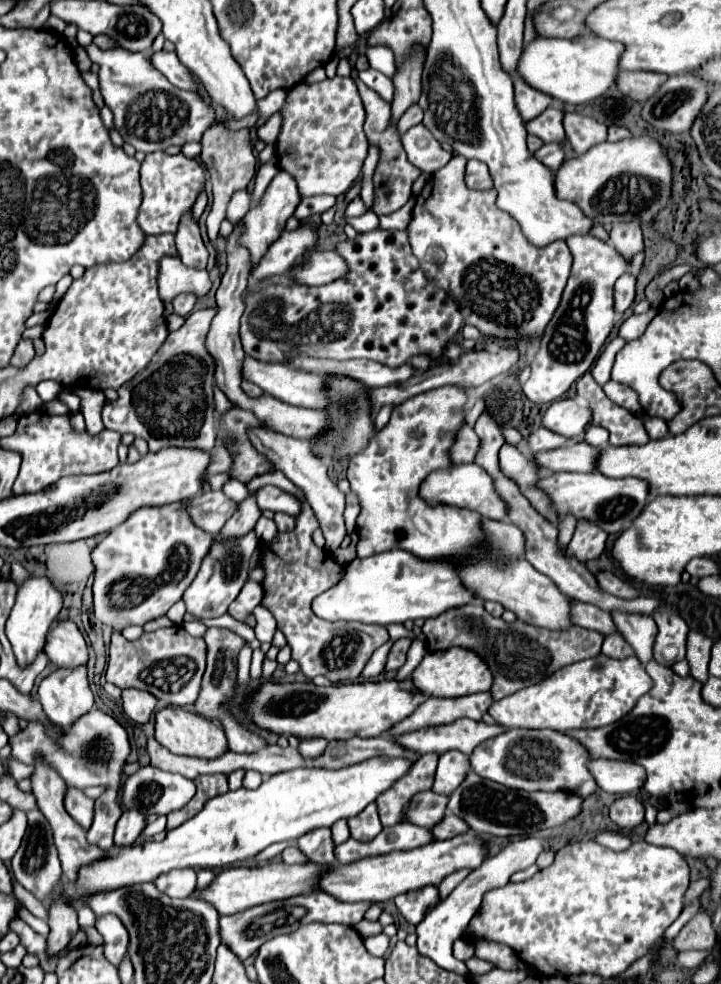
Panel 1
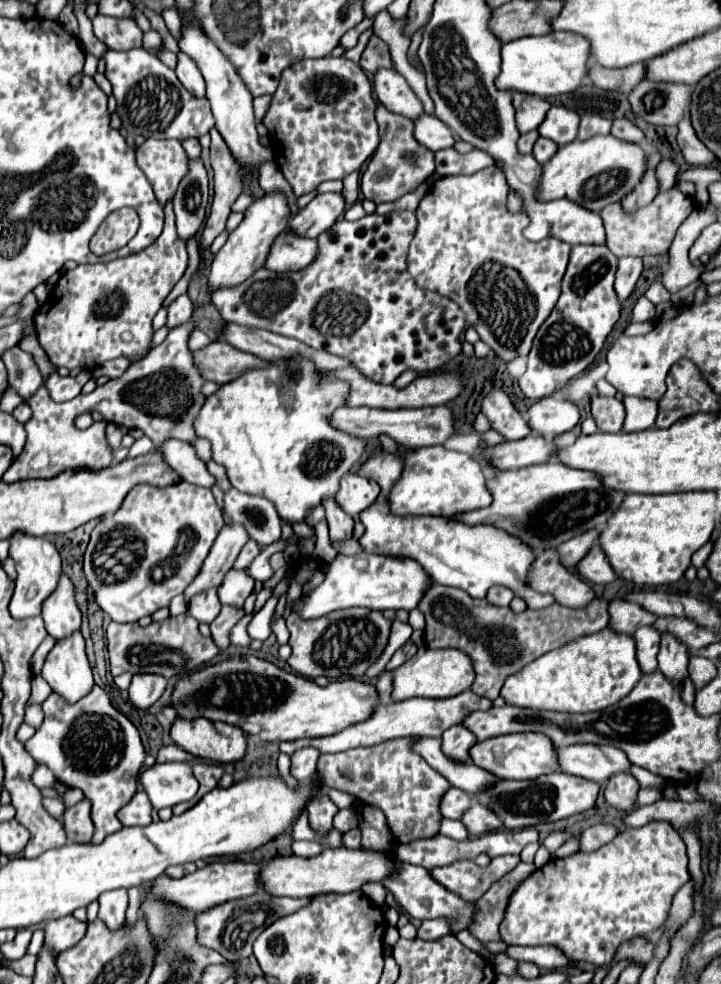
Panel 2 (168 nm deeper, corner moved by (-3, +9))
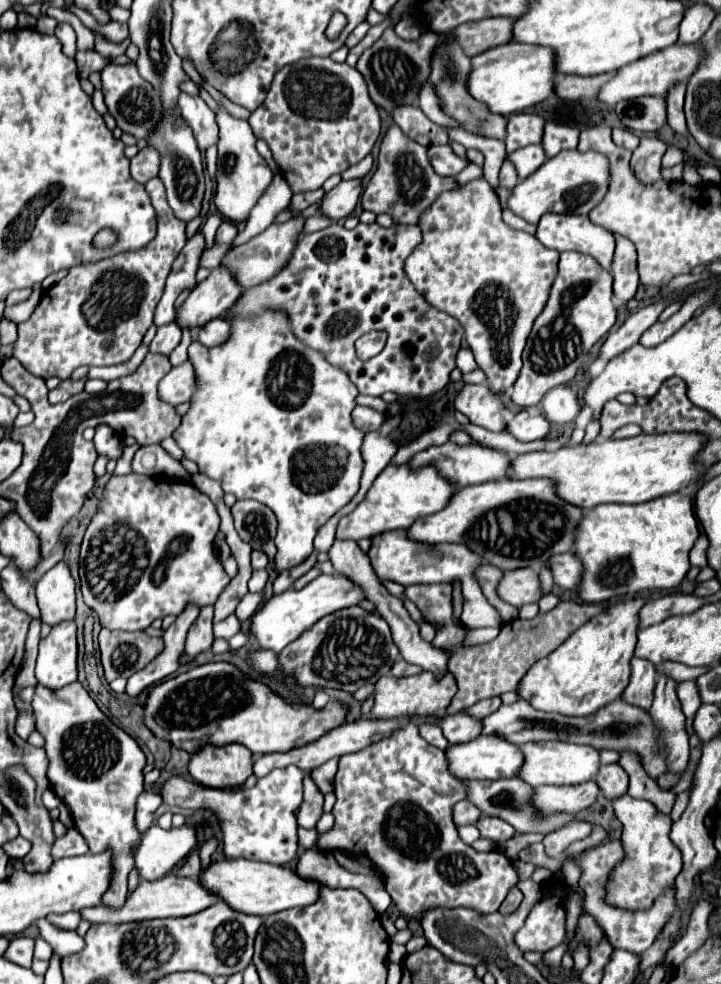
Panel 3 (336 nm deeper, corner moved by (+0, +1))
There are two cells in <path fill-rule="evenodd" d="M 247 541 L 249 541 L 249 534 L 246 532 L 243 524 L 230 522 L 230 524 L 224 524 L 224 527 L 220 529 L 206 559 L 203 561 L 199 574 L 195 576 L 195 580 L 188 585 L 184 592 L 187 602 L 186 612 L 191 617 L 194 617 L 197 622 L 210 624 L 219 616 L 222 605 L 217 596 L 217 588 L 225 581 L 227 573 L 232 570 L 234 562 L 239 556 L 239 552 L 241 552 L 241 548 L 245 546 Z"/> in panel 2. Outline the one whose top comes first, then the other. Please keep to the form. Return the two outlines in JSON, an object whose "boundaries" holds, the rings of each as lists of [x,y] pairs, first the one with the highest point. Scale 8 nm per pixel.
{"boundaries":[[[[238,522],[224,524],[210,547],[199,574],[185,589],[184,597],[187,603],[192,596],[196,596],[196,593],[222,585],[247,541],[249,541],[249,534],[243,524]]],[[[212,587],[206,589],[204,592],[196,593],[186,604],[187,614],[194,617],[197,622],[210,624],[214,619],[219,616],[222,605],[219,601],[217,589]]]]}

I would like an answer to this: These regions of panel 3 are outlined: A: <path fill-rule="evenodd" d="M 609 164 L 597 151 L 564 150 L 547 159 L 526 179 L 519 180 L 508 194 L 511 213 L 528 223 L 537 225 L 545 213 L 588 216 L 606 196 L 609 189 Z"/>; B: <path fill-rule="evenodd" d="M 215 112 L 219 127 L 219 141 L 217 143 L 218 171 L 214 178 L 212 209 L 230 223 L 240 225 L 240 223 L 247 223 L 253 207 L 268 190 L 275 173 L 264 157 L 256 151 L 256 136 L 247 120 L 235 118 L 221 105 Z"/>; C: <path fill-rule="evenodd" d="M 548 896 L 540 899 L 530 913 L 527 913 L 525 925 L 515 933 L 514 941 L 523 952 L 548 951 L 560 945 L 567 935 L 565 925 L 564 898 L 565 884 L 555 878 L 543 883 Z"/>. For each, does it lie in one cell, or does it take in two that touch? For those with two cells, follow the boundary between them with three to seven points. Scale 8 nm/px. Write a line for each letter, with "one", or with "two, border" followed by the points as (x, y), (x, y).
A: one
B: one
C: one

